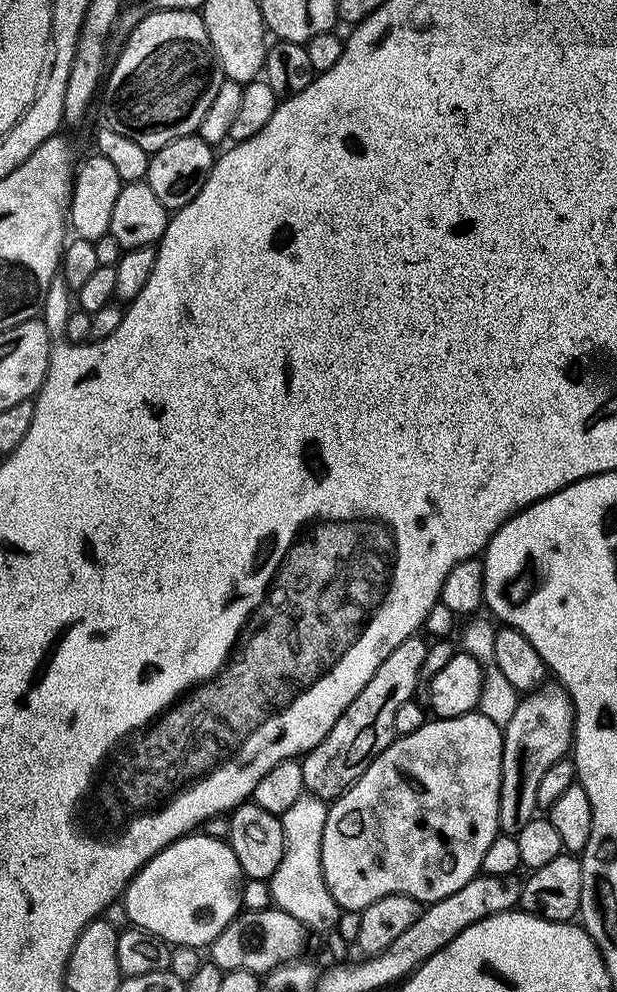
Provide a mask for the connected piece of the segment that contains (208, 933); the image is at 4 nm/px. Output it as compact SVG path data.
M189 834L180 840L175 840L170 846L166 846L158 854L154 854L154 858L150 858L150 862L146 862L141 866L139 872L136 873L134 879L128 883L127 888L124 890L122 897L122 905L128 911L128 916L133 925L143 930L154 934L160 940L168 941L169 945L177 946L176 944L185 944L188 948L200 948L211 944L214 938L218 938L218 934L222 934L222 930L226 930L226 926L235 918L240 915L242 905L240 899L242 898L242 890L244 889L245 875L241 868L238 866L238 858L234 858L234 850L223 839L215 840L212 836L200 836L201 834Z

